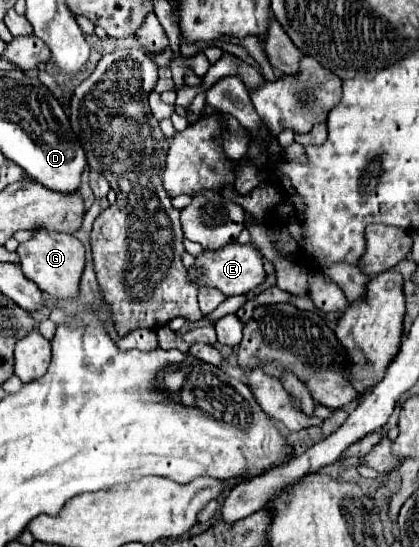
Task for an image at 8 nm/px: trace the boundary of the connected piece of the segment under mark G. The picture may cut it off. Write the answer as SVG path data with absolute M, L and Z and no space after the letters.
M45 228L31 230L31 240L17 246L21 268L29 280L33 280L39 290L47 292L51 298L73 298L77 296L79 278L85 266L85 248L73 234L53 232Z

